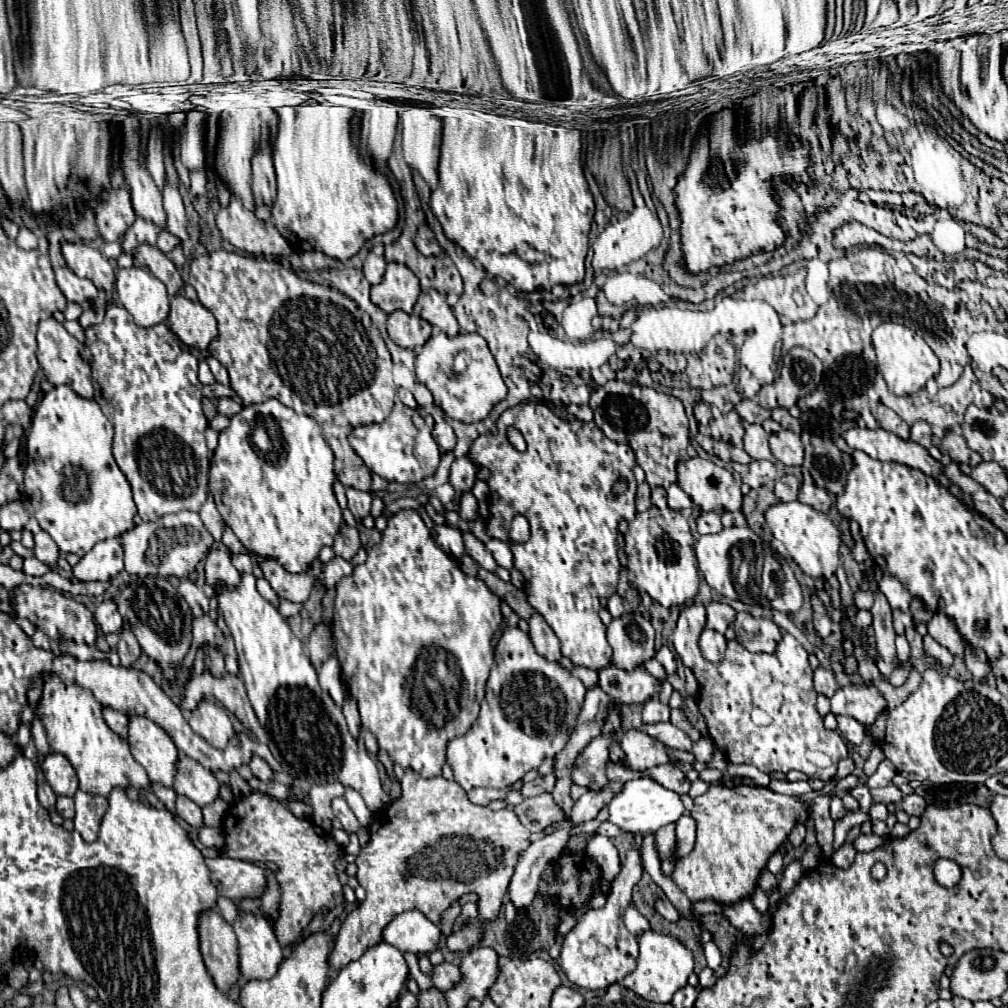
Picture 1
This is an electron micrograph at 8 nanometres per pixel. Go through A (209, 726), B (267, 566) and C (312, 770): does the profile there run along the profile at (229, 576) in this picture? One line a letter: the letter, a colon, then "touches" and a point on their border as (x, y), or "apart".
A: apart
B: apart
C: touches (229, 584)

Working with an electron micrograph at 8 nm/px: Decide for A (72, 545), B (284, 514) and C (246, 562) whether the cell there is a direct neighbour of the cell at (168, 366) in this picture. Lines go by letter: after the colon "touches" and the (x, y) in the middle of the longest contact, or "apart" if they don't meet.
A: touches (113, 453)
B: touches (208, 476)
C: apart

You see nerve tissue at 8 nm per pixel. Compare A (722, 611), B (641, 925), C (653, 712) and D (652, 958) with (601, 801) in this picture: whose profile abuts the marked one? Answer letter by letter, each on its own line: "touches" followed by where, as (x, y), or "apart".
A: apart
B: apart
C: apart
D: apart

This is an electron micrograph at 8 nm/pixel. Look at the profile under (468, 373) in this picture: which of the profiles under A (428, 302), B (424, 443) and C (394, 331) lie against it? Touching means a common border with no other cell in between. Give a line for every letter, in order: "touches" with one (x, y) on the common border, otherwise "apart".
A: touches (445, 332)
B: apart
C: touches (426, 340)

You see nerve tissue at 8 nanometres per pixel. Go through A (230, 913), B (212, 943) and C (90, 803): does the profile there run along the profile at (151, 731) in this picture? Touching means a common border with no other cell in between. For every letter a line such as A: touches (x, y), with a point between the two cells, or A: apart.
A: apart
B: apart
C: apart

